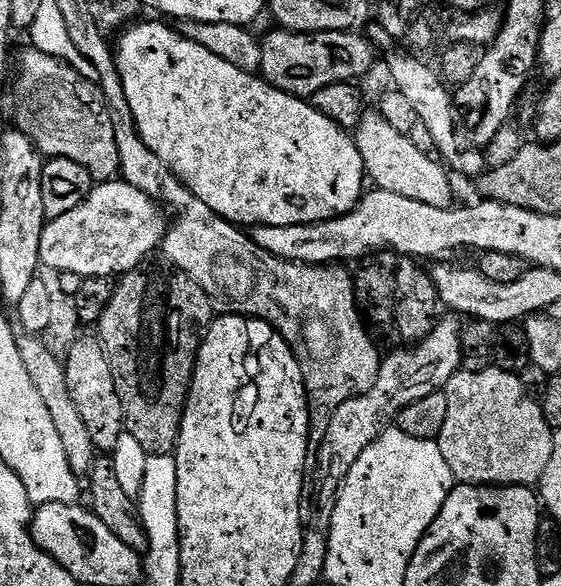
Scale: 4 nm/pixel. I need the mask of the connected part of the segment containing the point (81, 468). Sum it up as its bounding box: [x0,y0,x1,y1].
[17,333,96,481]

